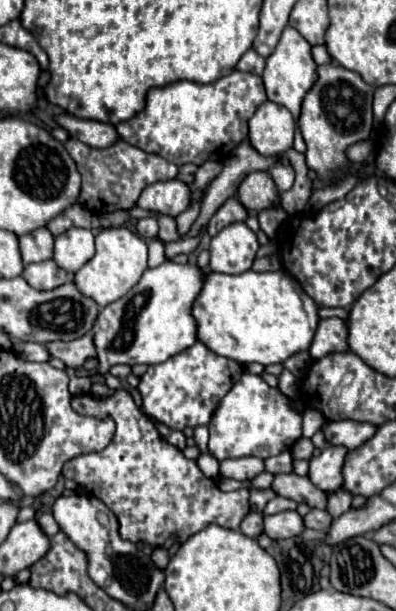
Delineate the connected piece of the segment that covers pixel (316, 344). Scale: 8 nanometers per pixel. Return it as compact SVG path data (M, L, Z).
M339 317L323 319L317 325L317 331L313 335L309 353L313 359L321 359L327 353L347 351L347 329L345 323Z

